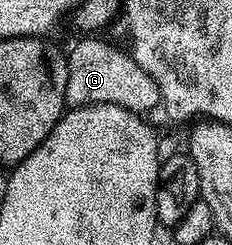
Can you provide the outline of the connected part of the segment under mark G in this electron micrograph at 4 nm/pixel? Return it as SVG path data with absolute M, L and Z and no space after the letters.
M98 36L79 37L79 42L68 50L67 107L116 104L143 116L149 115L149 110L157 111L162 93L156 80L152 80L152 76L148 76L148 72L144 72L144 68L140 68L140 64L136 64L136 60L125 49L120 50L100 39Z

